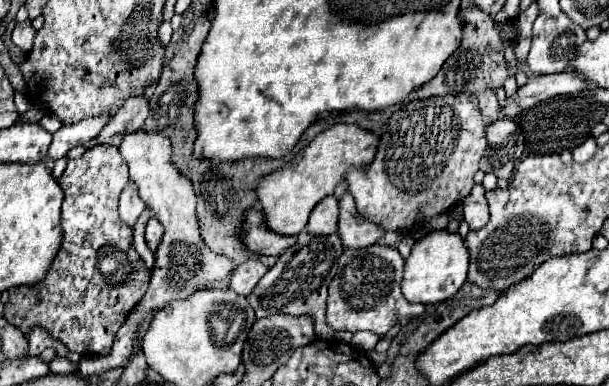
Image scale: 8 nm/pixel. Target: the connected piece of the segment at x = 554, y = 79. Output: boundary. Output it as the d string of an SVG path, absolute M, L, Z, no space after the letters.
M560 72L560 74L546 74L546 76L530 76L528 84L518 88L518 94L514 98L506 100L504 114L516 116L518 112L532 108L548 98L554 96L576 96L580 92L588 90L588 84L582 76L576 72Z

